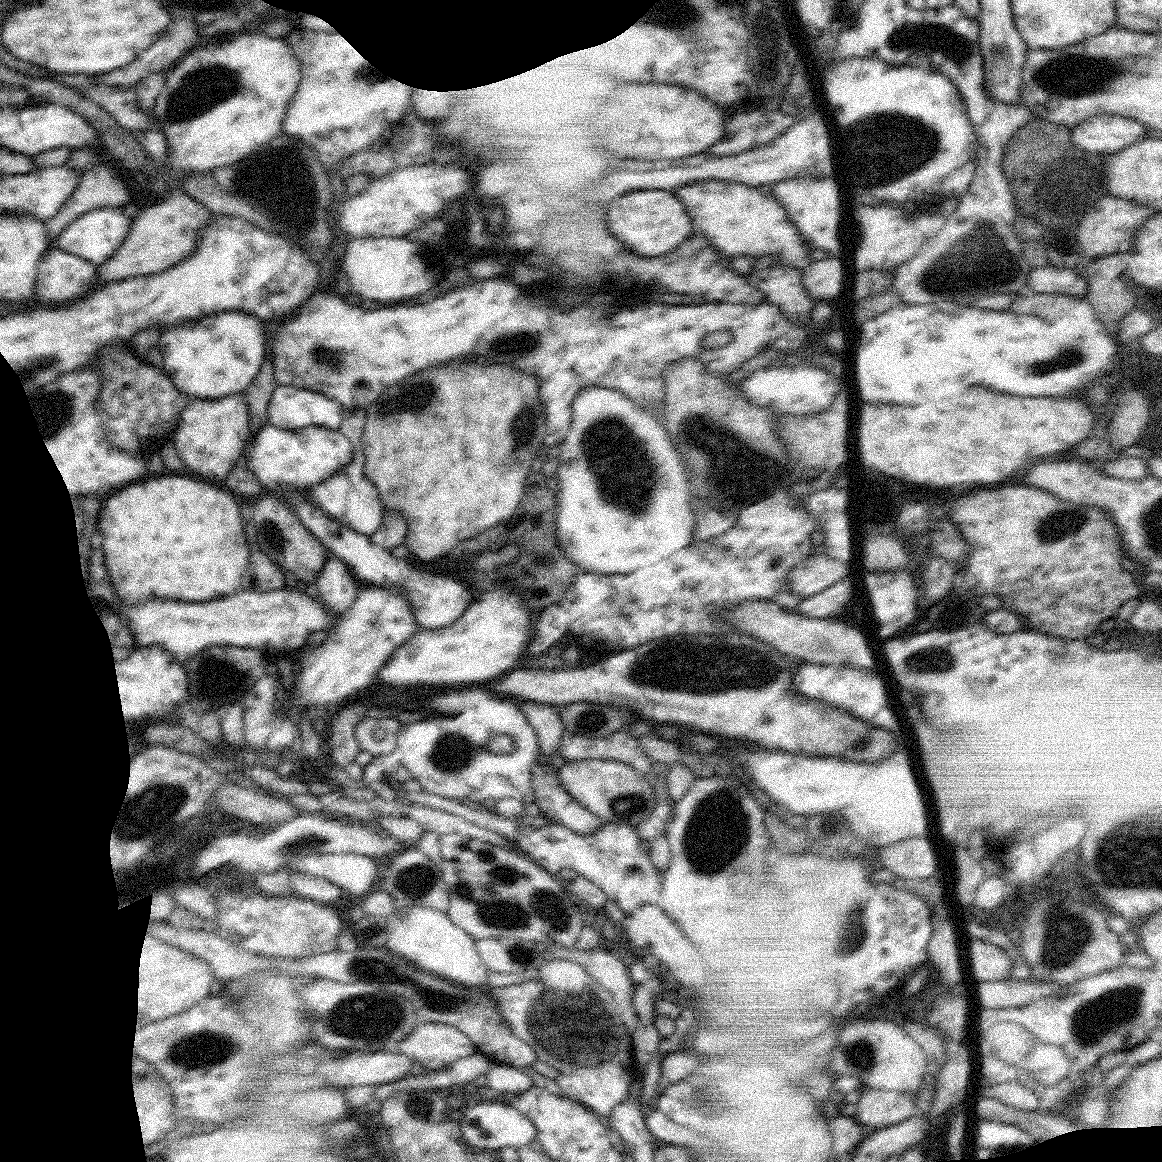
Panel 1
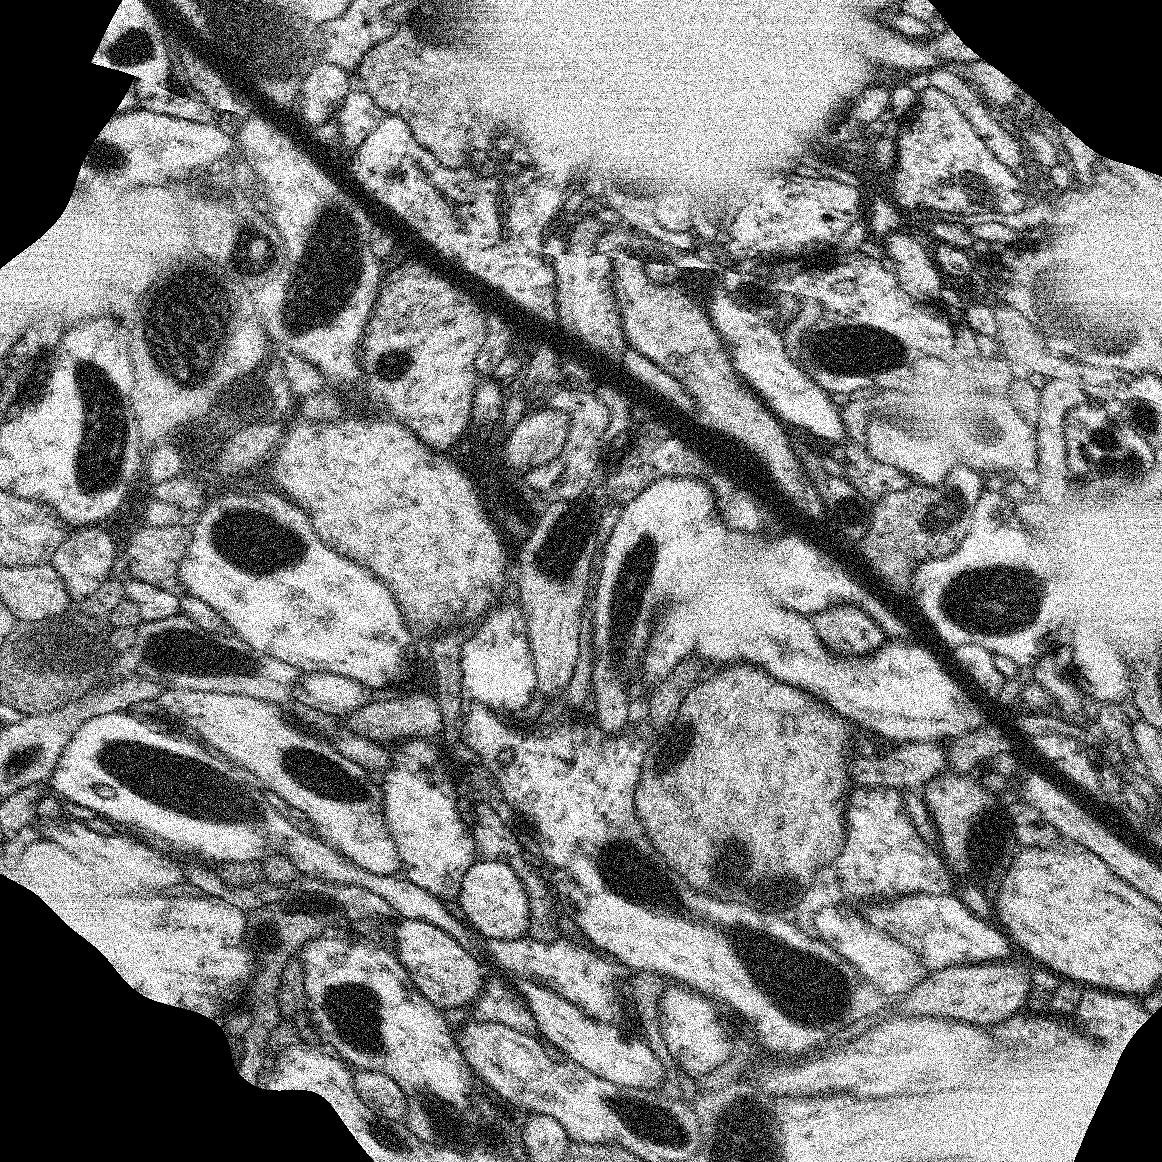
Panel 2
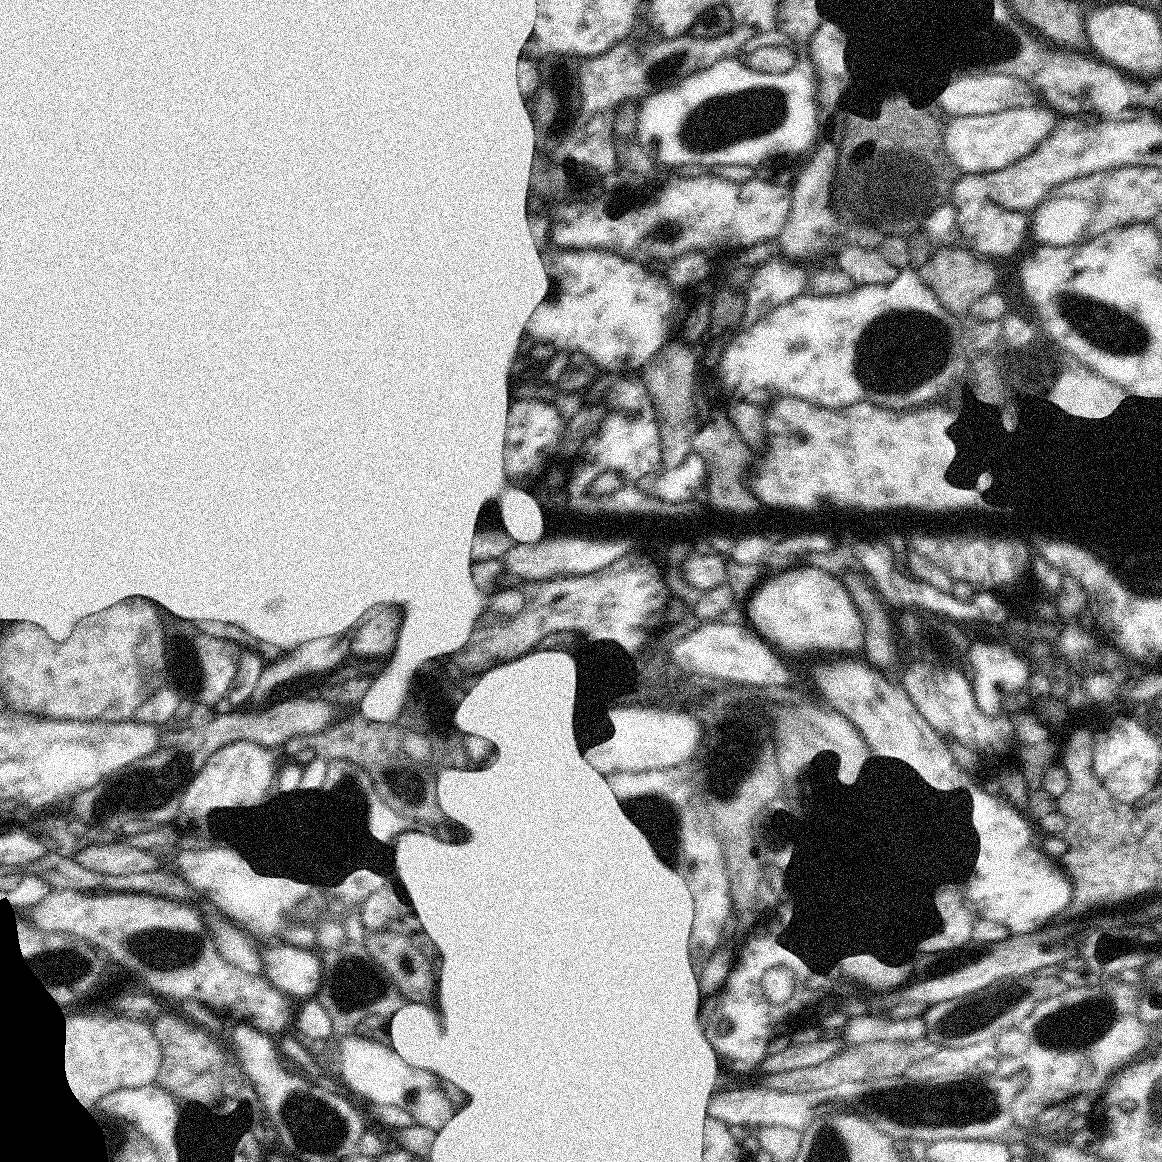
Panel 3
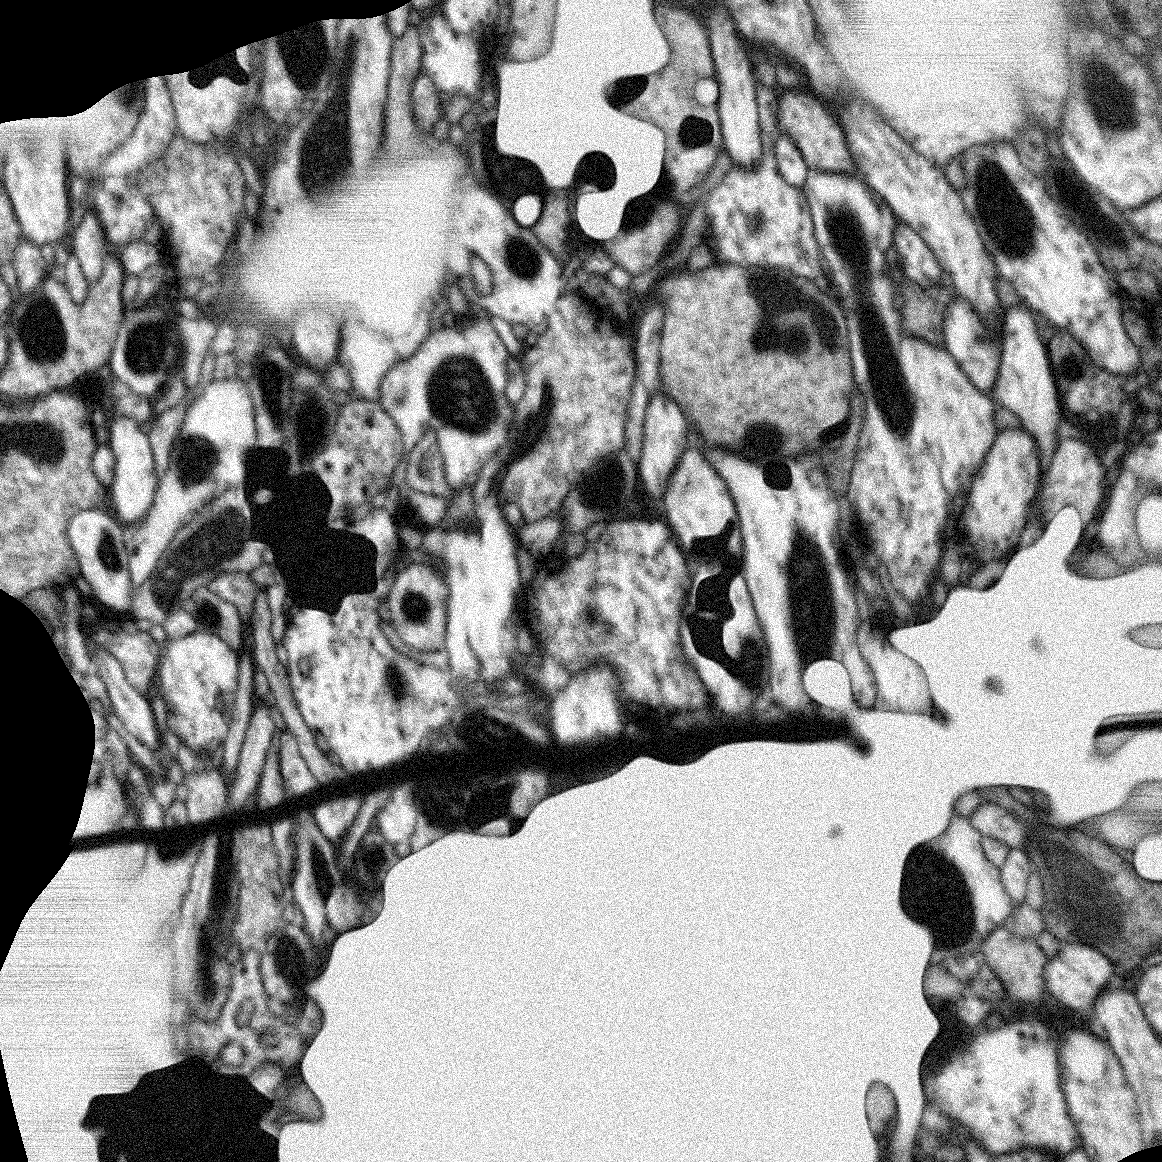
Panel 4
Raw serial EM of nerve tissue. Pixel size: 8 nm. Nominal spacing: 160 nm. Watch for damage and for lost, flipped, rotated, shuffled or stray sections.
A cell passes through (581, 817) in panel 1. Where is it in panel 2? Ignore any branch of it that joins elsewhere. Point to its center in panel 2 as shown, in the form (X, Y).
(920, 522)

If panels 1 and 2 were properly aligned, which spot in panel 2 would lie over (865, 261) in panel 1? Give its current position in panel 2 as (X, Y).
(296, 728)

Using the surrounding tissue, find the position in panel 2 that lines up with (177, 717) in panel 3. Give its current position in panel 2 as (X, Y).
(1036, 798)

